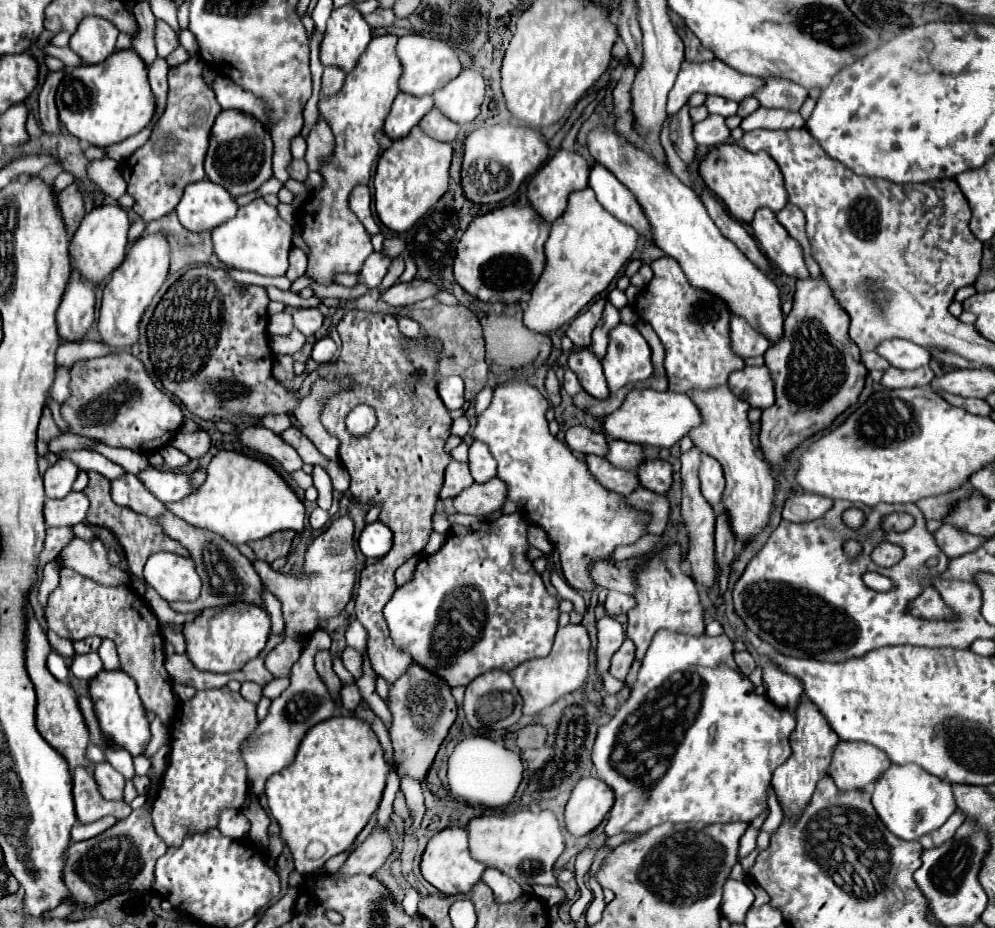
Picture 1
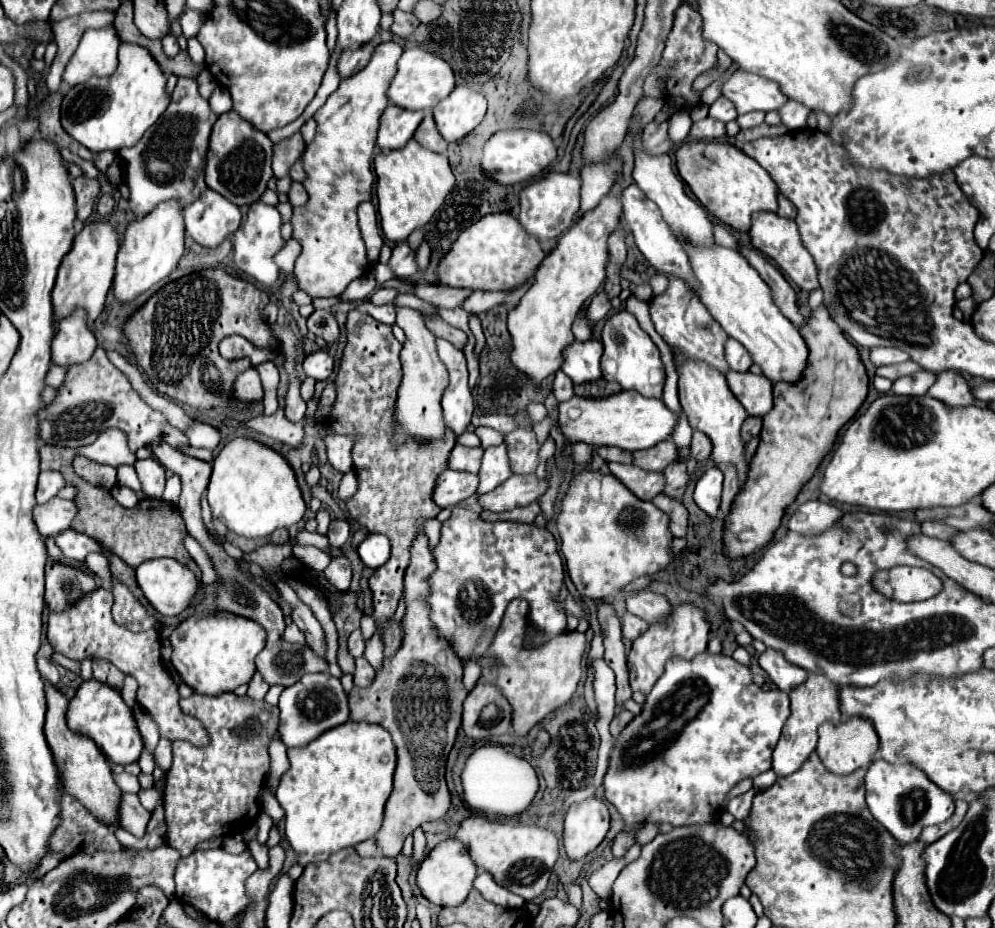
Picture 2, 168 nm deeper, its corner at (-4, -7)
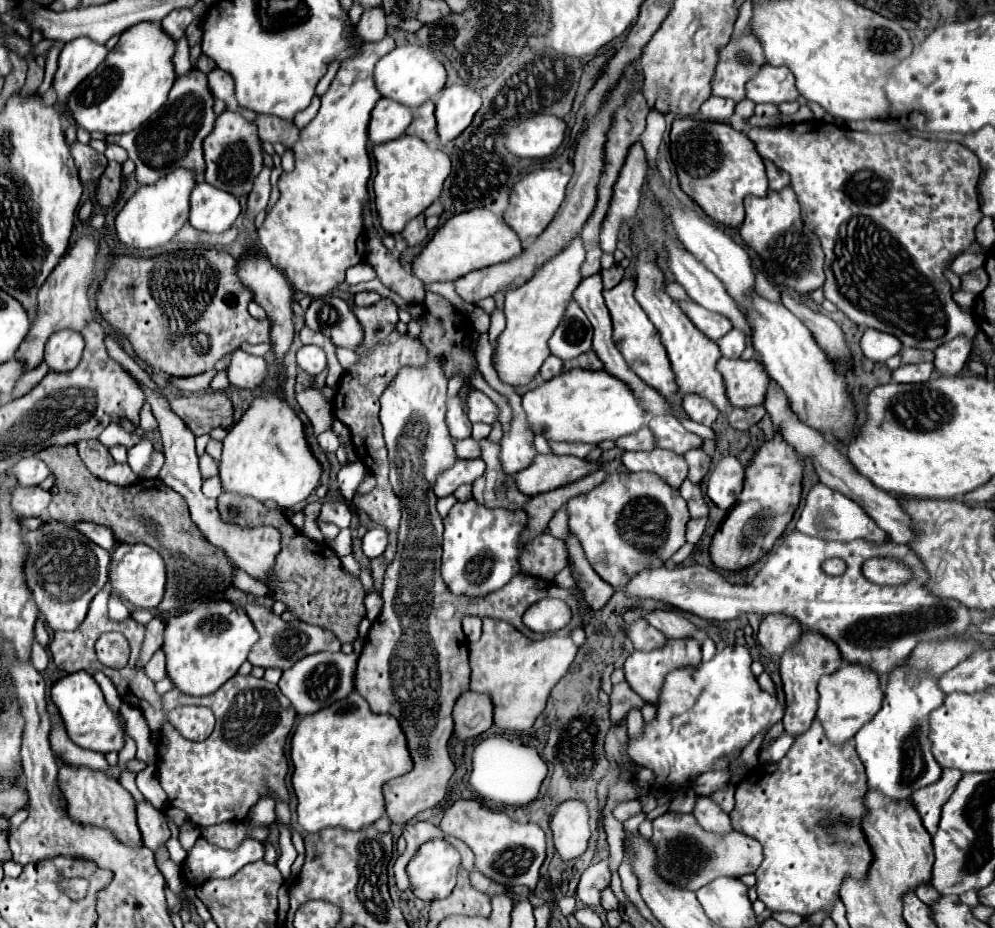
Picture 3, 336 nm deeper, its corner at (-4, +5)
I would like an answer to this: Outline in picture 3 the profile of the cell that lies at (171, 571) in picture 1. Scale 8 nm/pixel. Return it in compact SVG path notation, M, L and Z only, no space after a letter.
M136 543L136 545L120 545L112 555L112 571L110 571L112 589L126 597L138 609L156 609L164 597L166 589L166 565L156 549Z

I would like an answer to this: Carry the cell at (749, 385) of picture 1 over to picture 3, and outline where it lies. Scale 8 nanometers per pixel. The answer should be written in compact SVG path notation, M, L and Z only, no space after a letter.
M722 357L718 361L718 371L724 377L728 399L734 407L752 407L764 403L770 377L760 361Z

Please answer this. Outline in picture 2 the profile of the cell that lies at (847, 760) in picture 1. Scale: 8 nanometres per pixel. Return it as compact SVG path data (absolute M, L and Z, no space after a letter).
M842 717L838 723L824 721L818 727L818 735L820 735L820 739L816 745L816 753L818 753L820 761L826 765L826 769L830 769L832 773L838 773L838 775L852 773L854 769L866 769L866 765L870 765L870 761L878 749L876 731L870 725L870 721L866 721L866 717Z

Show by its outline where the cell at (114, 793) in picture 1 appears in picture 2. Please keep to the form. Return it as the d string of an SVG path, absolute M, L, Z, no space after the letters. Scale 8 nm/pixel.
M128 793L122 795L122 801L120 801L120 825L126 831L130 831L136 837L144 837L150 817L152 817L152 813L146 811L140 805L138 795L128 795Z

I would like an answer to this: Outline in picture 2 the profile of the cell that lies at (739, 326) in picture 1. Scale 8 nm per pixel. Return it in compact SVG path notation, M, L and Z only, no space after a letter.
M732 337L726 341L726 361L732 371L748 371L748 367L752 365L752 359L746 347Z

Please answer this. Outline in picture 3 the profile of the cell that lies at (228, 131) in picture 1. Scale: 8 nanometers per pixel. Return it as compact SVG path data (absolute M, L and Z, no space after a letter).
M226 109L222 115L216 117L216 125L212 133L204 139L204 159L206 159L206 171L204 179L222 189L232 193L234 197L248 195L252 191L254 179L262 171L262 141L258 137L258 129L254 123L246 121L240 113Z

